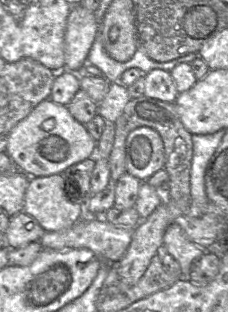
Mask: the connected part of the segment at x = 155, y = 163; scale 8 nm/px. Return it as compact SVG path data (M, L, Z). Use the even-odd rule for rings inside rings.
M151 127L133 129L126 138L126 171L146 181L164 168L164 144L160 134Z

